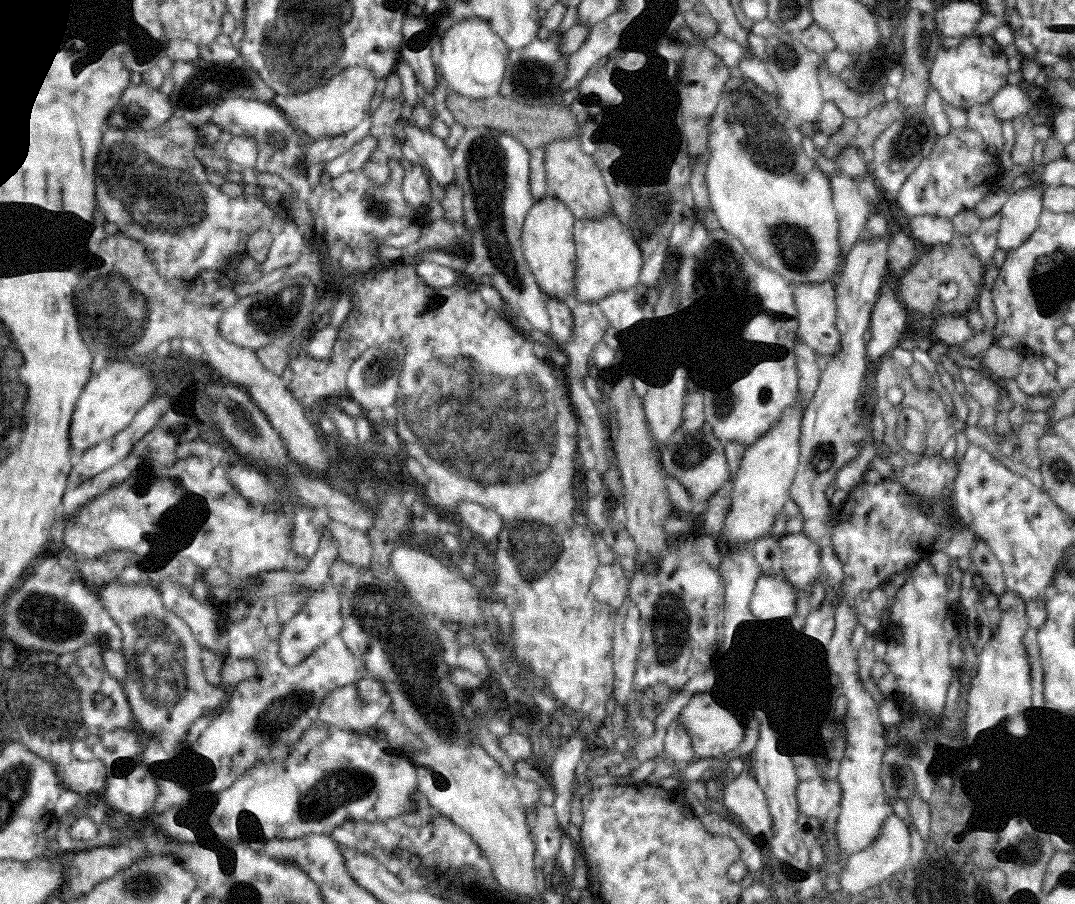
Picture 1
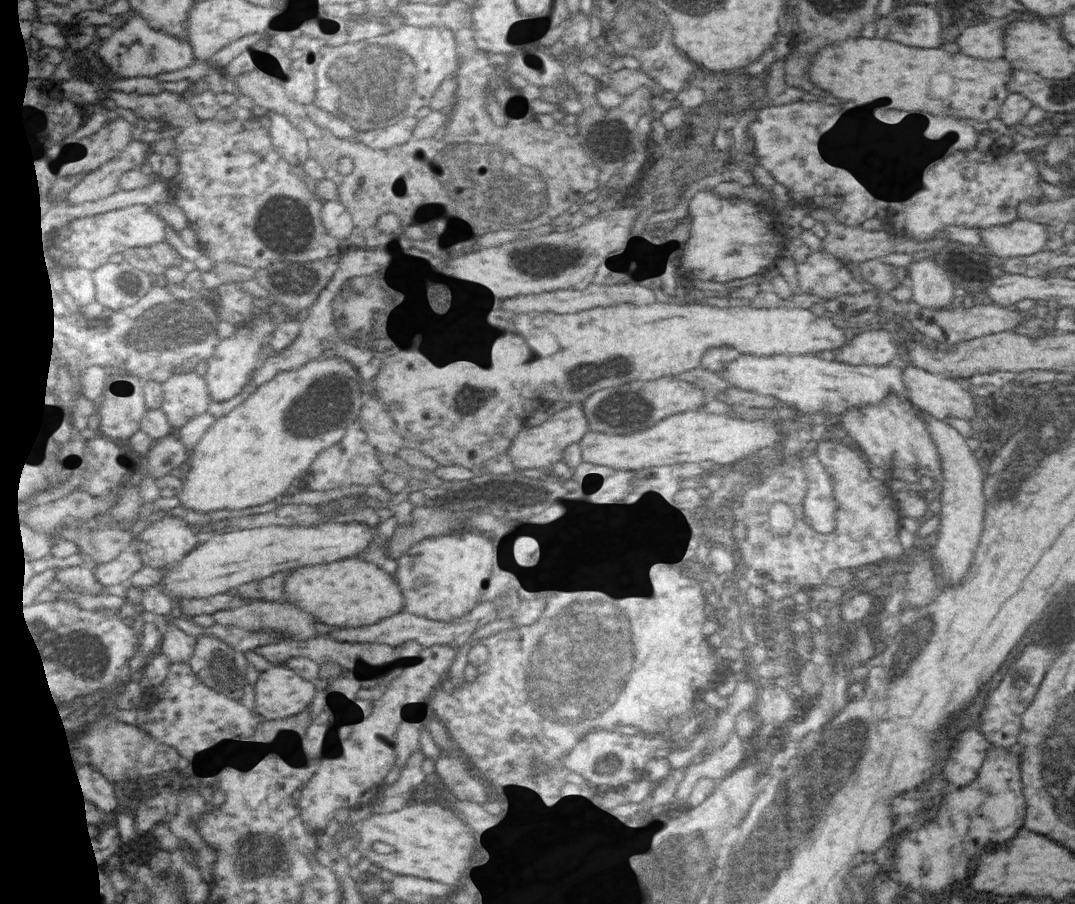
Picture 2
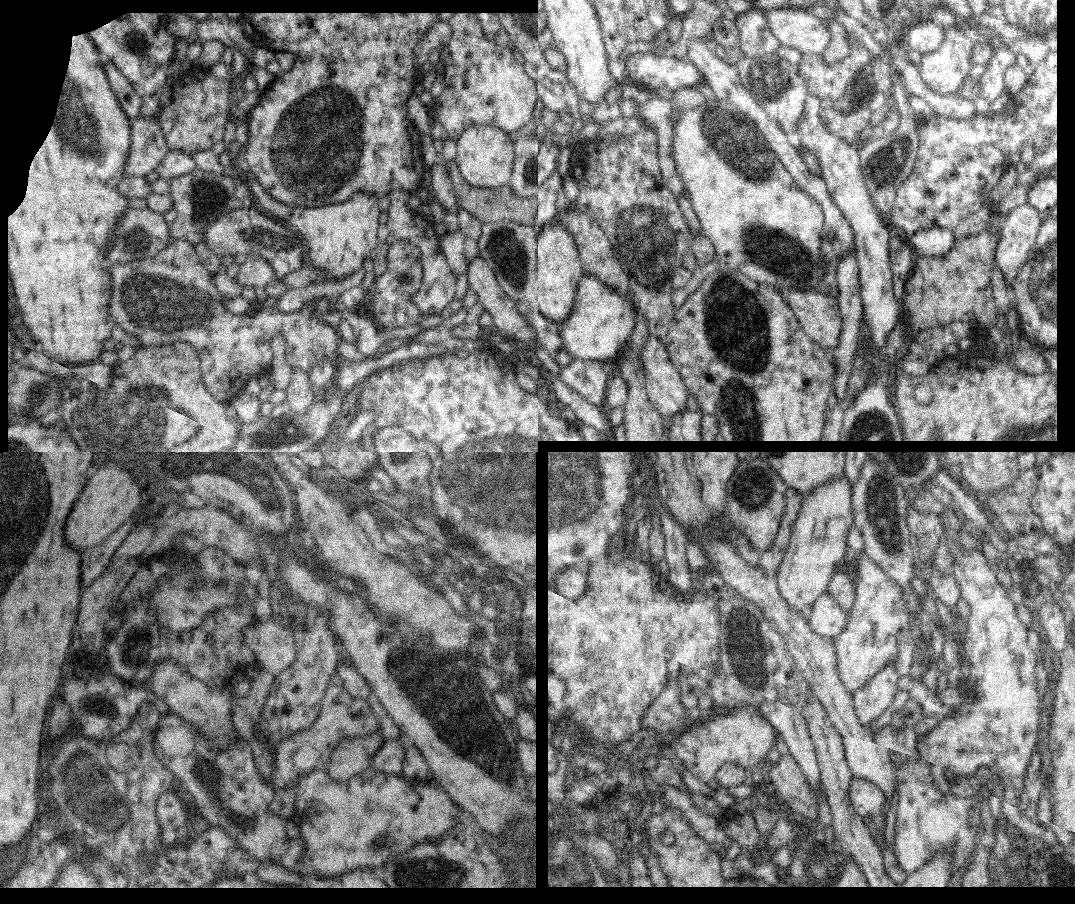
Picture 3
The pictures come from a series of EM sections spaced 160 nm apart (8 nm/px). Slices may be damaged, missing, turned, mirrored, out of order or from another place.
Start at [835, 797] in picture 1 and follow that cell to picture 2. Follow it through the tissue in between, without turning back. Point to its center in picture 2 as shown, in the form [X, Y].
[931, 288]

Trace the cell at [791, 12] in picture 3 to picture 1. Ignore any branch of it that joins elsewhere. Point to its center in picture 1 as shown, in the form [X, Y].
[850, 23]

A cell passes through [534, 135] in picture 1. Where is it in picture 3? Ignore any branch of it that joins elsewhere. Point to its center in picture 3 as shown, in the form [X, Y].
[486, 206]

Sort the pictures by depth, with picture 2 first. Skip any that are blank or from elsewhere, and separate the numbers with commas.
2, 3, 1

